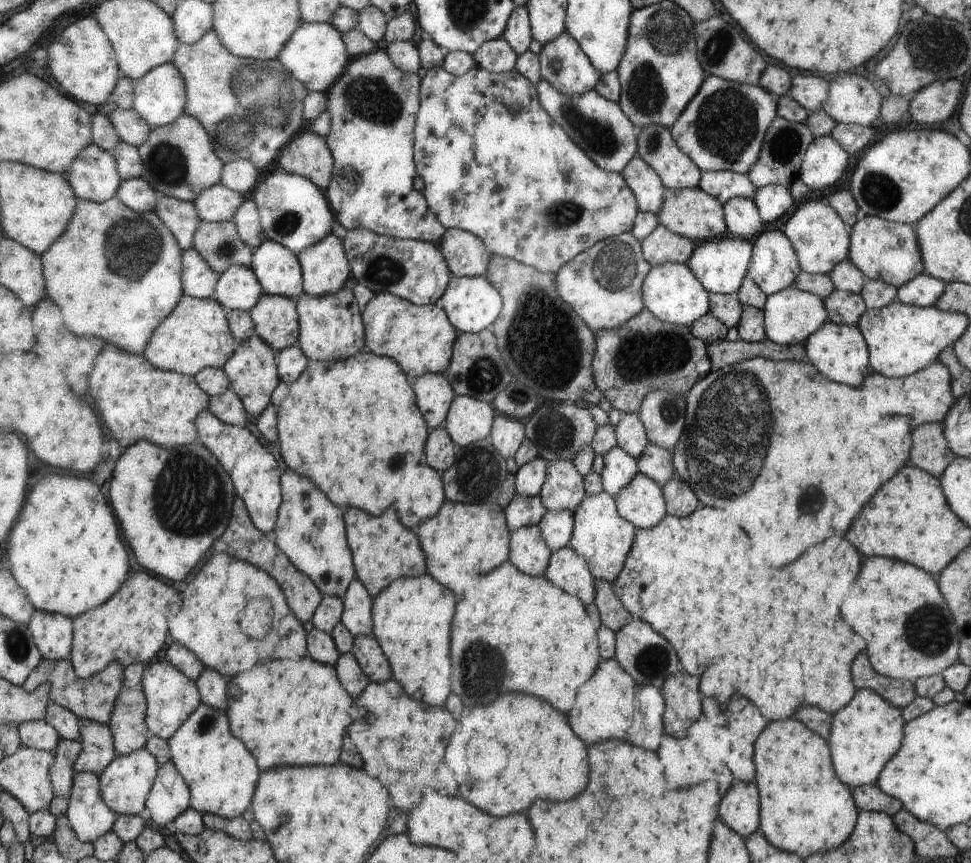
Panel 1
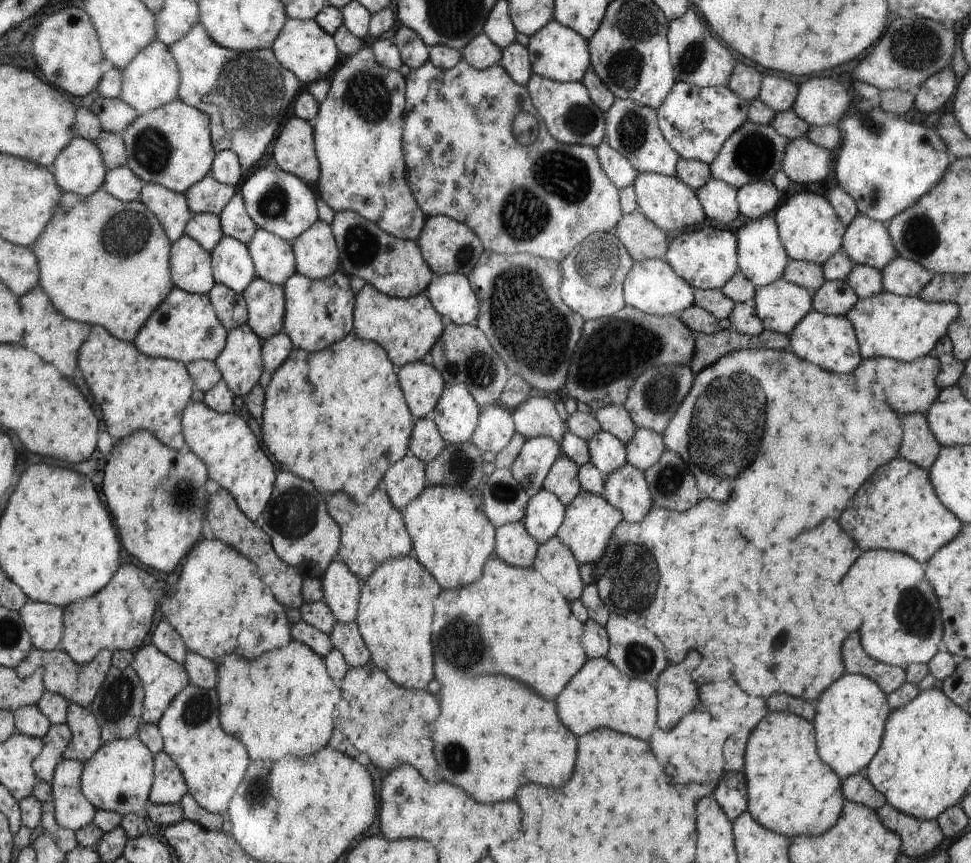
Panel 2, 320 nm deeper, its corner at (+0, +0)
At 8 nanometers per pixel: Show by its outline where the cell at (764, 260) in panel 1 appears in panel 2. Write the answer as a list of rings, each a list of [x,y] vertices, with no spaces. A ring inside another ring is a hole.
[[[772,214],[748,222],[736,232],[735,236],[739,272],[742,272],[754,286],[757,288],[767,286],[782,276],[790,258],[780,242],[778,225]]]

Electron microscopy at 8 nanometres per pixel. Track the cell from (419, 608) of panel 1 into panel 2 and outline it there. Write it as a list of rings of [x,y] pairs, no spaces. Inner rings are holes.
[[[412,555],[385,560],[361,581],[361,596],[358,601],[357,618],[354,620],[360,628],[365,645],[372,655],[371,663],[385,671],[395,683],[418,690],[426,688],[434,678],[432,666],[432,602],[440,594],[440,584],[426,567]]]

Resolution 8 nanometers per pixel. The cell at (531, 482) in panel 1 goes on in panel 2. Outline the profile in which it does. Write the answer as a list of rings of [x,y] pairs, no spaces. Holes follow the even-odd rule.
[[[537,436],[524,441],[510,469],[530,498],[544,488],[549,470],[561,455],[561,443],[556,439]]]

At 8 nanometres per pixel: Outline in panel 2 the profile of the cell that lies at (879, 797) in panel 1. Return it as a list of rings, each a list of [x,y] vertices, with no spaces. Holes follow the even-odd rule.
[[[863,772],[842,780],[841,790],[846,801],[872,808],[876,812],[887,803],[884,794],[870,784]]]

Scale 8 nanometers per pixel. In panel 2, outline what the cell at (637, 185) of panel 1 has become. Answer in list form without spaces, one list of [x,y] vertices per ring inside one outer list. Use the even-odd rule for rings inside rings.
[[[607,141],[602,142],[595,150],[598,152],[598,159],[601,160],[602,170],[618,189],[634,186],[640,172],[634,168],[634,164],[625,155],[613,150]]]

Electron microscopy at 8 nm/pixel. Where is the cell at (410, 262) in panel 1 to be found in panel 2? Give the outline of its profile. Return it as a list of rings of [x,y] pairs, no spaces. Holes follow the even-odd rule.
[[[350,210],[336,212],[331,227],[341,248],[341,271],[349,277],[364,280],[384,295],[404,299],[424,293],[433,281],[433,268],[426,263],[416,241],[390,235]]]

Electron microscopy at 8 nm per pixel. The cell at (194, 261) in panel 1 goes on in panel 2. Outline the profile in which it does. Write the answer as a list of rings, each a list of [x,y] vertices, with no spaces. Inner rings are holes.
[[[188,236],[173,243],[169,263],[172,265],[172,280],[175,288],[192,294],[209,295],[210,290],[217,285],[213,278],[213,256],[200,243]]]

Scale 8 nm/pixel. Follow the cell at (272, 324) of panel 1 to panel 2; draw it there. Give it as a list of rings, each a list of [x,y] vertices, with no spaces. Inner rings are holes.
[[[257,277],[241,294],[249,310],[246,324],[263,340],[284,330],[286,296],[283,286]]]

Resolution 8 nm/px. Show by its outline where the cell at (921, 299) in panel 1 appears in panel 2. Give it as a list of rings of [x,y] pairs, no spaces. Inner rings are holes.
[[[897,256],[881,270],[883,290],[895,295],[917,296],[933,273],[917,262]]]

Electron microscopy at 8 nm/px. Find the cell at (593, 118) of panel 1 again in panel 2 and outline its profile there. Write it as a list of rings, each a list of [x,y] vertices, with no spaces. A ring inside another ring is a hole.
[[[533,75],[528,80],[526,88],[549,134],[557,142],[566,145],[590,146],[596,149],[606,141],[606,111],[602,111],[590,99],[589,91],[581,81],[558,82],[554,79],[542,78],[541,75]]]

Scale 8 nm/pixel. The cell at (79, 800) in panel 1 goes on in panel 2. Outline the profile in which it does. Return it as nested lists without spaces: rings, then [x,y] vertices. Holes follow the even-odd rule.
[[[63,758],[50,782],[57,823],[74,832],[92,824],[97,816],[97,808],[81,790],[83,766],[84,763],[79,760]]]

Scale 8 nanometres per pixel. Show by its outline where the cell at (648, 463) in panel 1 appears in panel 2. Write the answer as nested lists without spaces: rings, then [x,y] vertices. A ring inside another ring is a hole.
[[[637,427],[631,441],[625,443],[628,462],[638,467],[641,471],[649,469],[661,460],[665,447],[664,436],[644,427]]]

